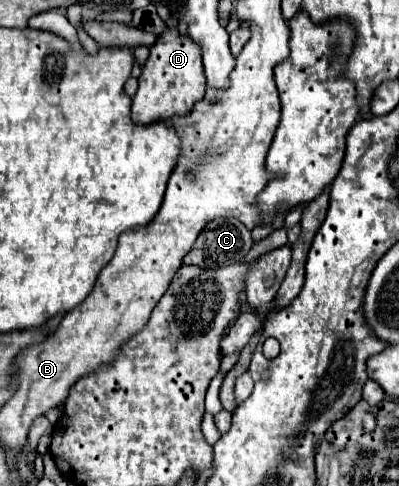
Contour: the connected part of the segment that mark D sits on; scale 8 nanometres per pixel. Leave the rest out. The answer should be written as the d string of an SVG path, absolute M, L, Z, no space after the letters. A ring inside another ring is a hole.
M167 19L167 31L163 31L157 37L157 43L151 47L151 55L139 75L139 89L137 95L133 97L133 121L135 123L153 123L153 121L163 121L173 115L187 115L195 101L201 101L205 95L205 73L203 73L203 63L201 63L201 47L191 41L187 35L181 35L177 29L177 19Z

